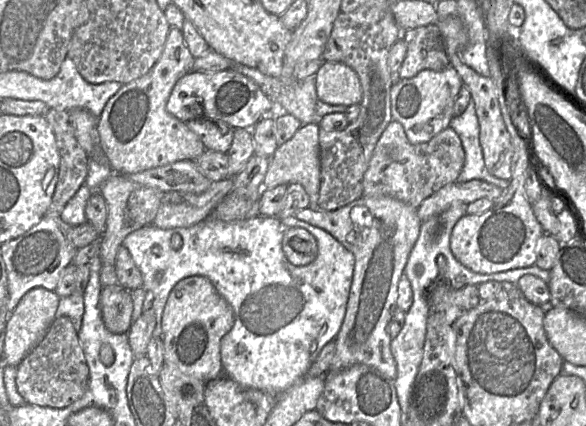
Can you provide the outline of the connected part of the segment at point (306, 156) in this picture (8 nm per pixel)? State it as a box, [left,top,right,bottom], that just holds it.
[262,123,320,208]

